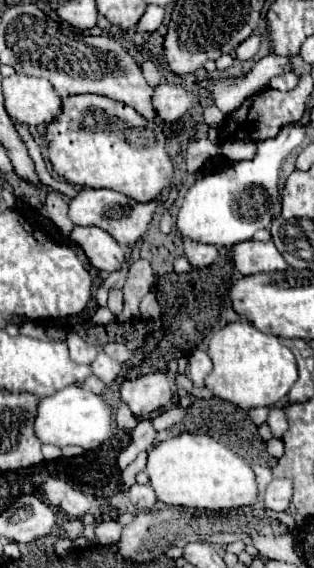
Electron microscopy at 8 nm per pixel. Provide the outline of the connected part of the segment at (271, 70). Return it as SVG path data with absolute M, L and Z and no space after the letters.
M265 55L255 63L255 67L241 77L215 77L201 79L199 85L209 91L213 105L219 107L225 115L233 113L249 95L269 85L271 77L293 71L291 57Z

